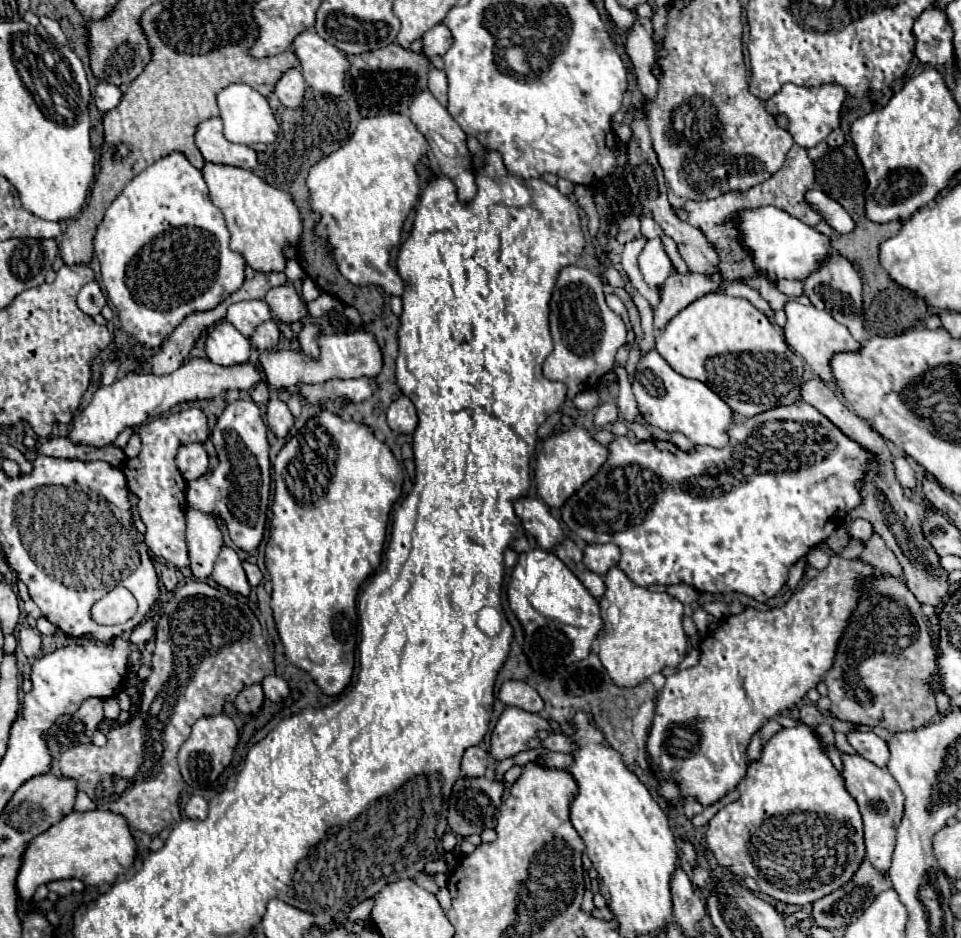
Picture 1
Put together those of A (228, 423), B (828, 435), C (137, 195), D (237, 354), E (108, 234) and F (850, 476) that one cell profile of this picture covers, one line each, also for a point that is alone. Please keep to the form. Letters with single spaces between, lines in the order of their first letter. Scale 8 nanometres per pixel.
A
B F
C E
D

